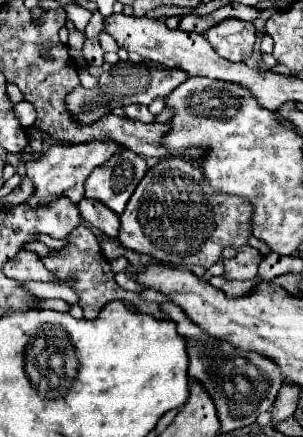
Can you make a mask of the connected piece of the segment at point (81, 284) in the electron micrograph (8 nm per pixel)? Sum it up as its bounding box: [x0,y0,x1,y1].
[40,225,168,318]

